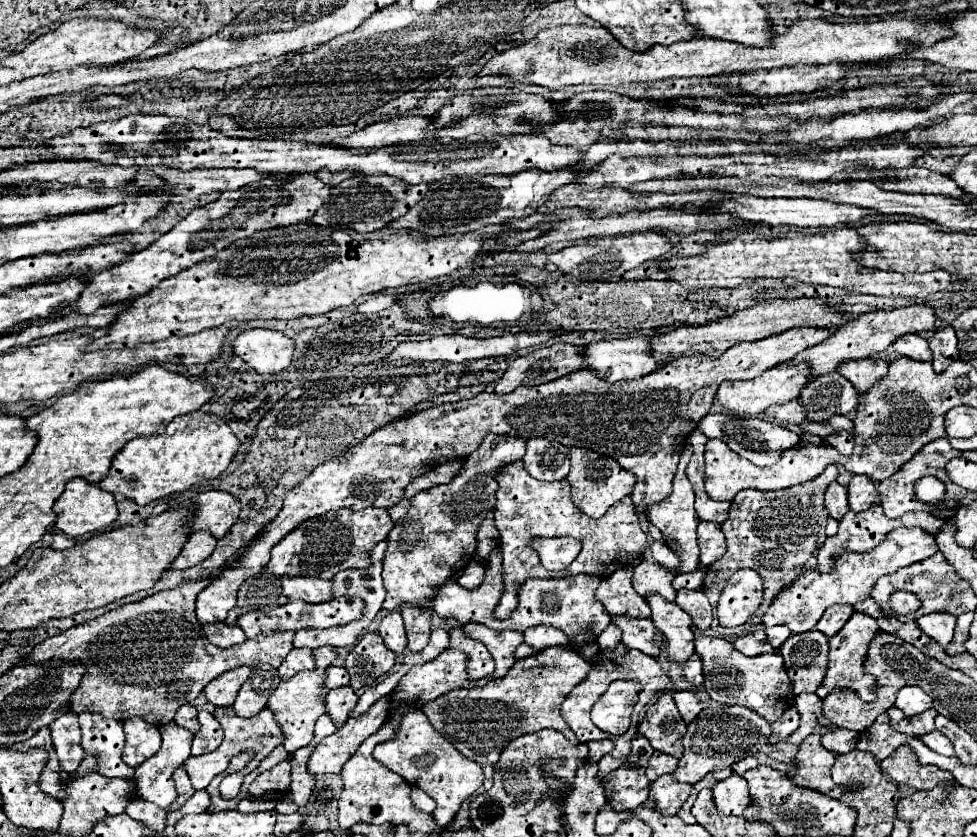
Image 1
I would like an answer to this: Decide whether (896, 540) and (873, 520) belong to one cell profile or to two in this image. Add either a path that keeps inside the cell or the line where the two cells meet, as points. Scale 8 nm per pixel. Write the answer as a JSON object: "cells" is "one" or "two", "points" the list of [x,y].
{"cells":"two","points":[[836,560],[847,551],[853,553],[871,552],[885,540],[885,537],[891,531],[899,527],[922,527],[922,530],[936,535]]}

